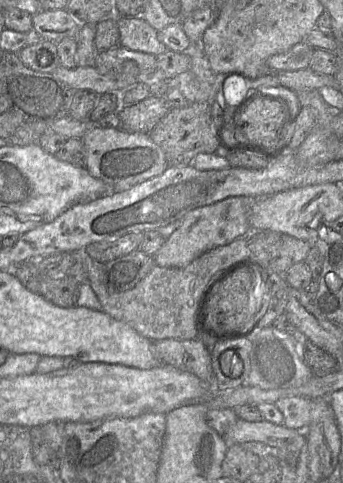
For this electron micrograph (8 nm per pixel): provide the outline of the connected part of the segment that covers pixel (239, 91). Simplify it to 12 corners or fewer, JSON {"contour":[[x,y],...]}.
{"contour":[[242,74],[221,78],[227,124],[237,108],[255,95],[254,79]]}

